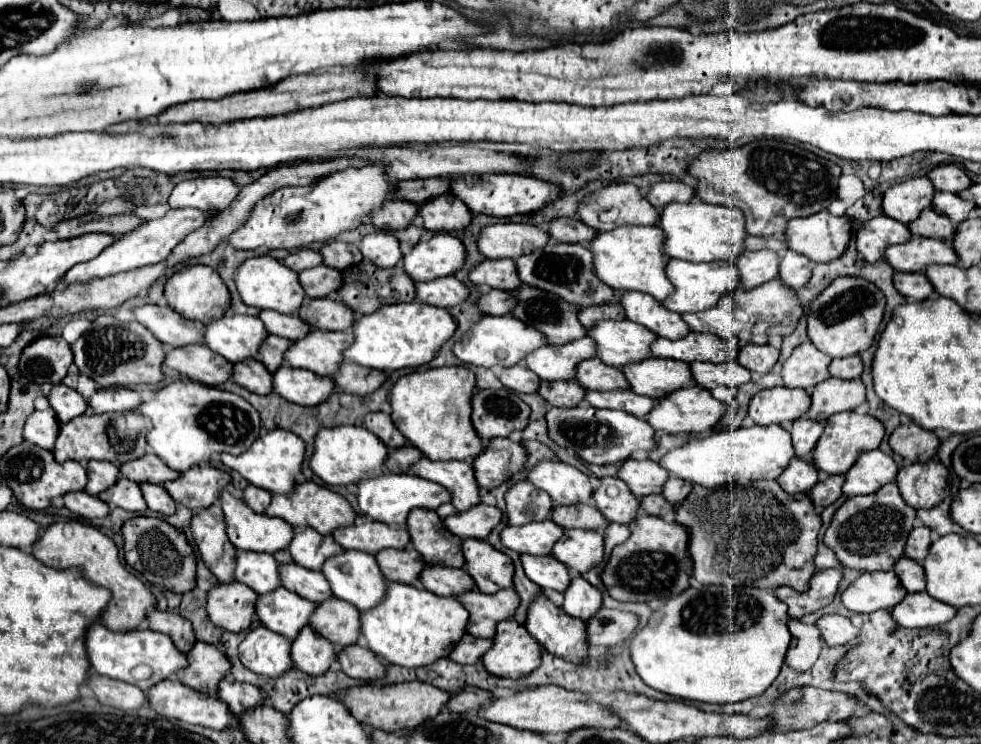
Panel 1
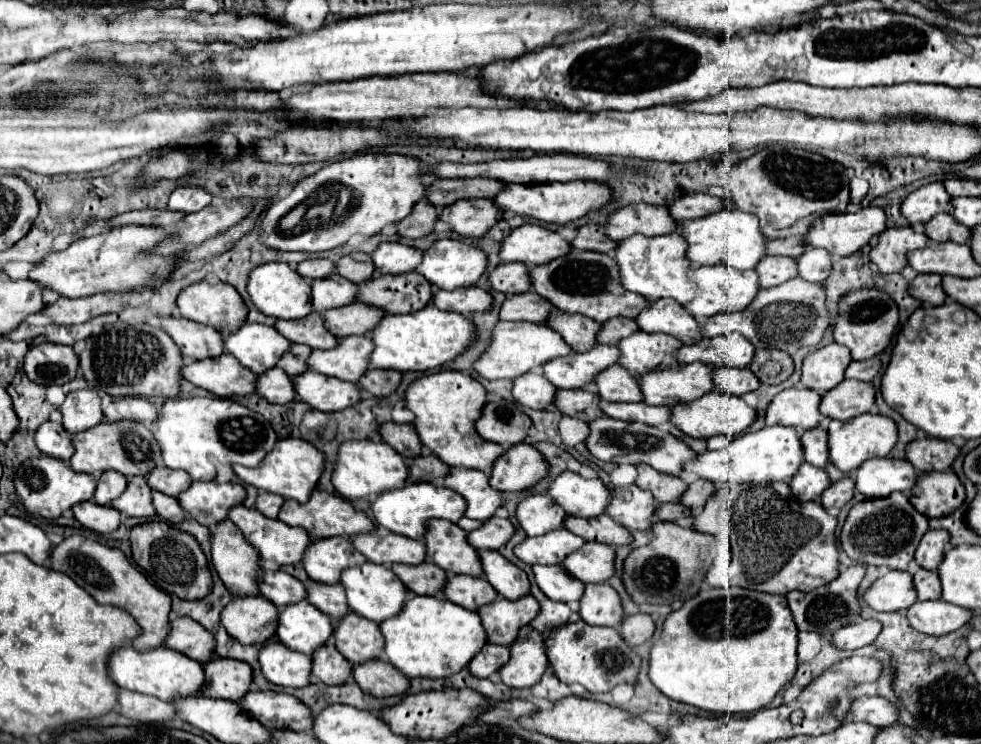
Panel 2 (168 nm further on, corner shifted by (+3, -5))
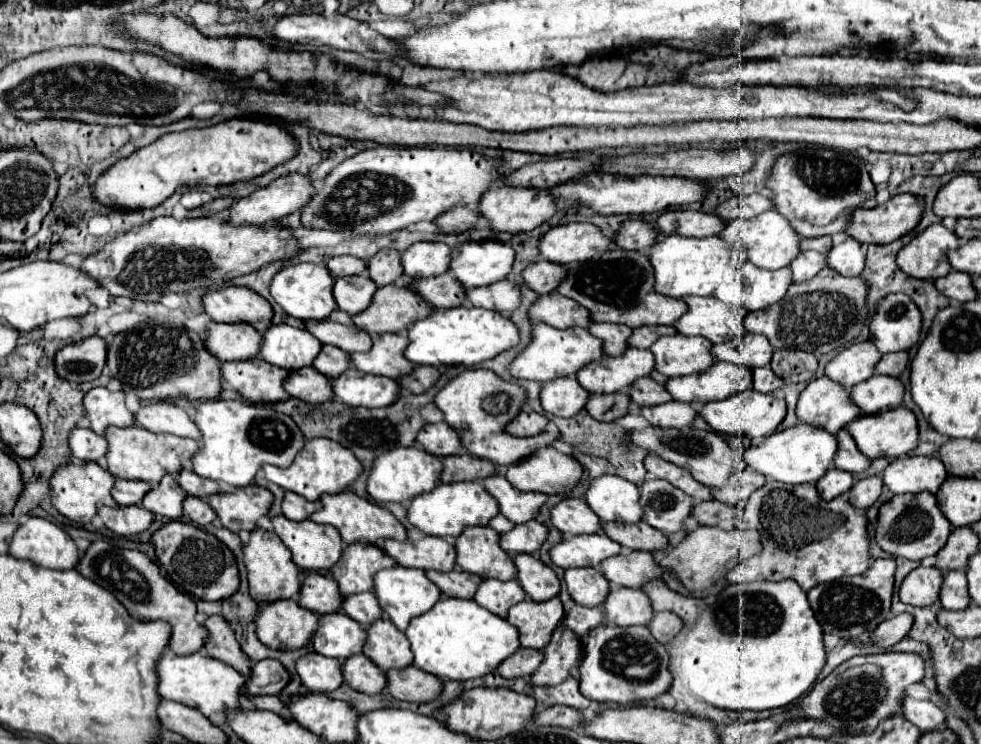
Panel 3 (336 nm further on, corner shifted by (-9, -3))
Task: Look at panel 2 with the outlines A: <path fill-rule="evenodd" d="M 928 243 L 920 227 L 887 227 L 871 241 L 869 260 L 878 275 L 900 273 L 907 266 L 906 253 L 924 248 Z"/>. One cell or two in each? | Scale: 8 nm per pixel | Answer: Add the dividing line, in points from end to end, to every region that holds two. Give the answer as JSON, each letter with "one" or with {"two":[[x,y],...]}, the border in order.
{"A":"one"}

